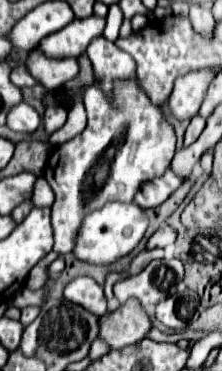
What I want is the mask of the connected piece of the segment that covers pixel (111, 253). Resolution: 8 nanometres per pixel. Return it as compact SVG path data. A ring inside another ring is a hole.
M108 202L102 210L86 216L76 240L74 254L76 258L92 264L112 264L114 260L126 256L142 240L146 228L148 228L148 220L140 206Z

